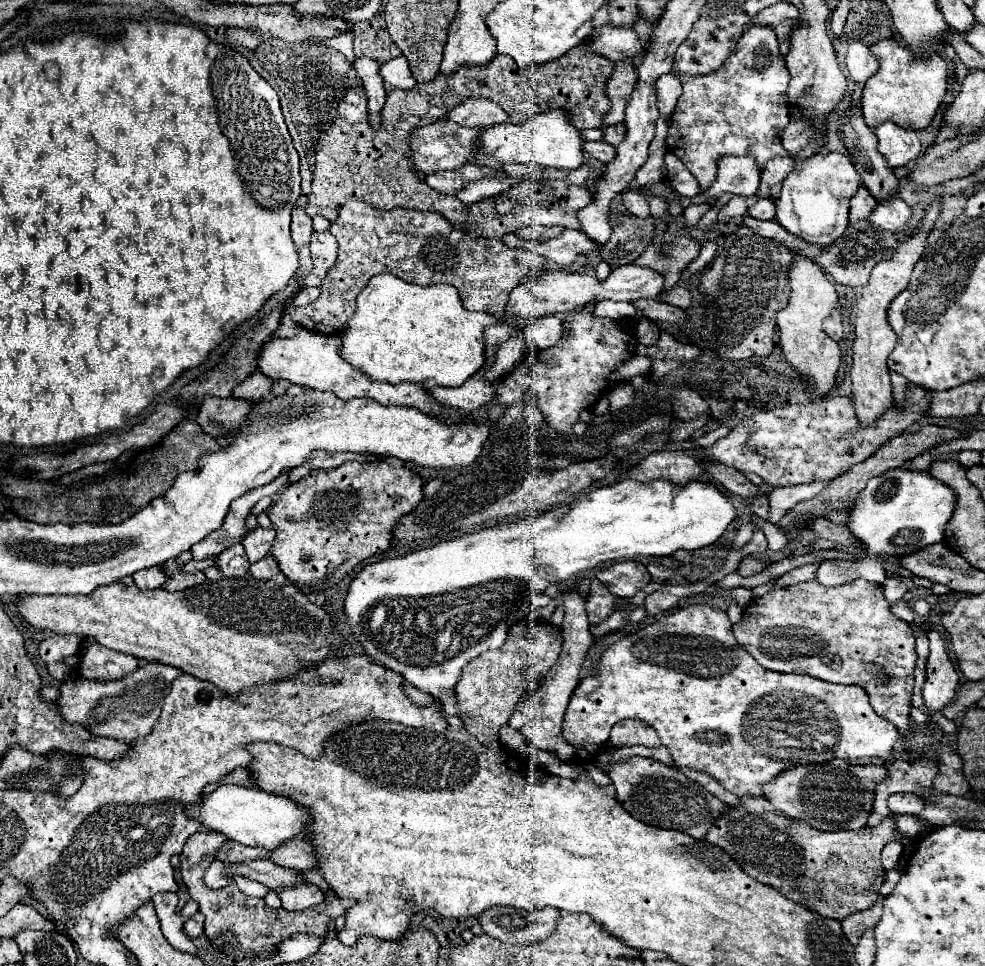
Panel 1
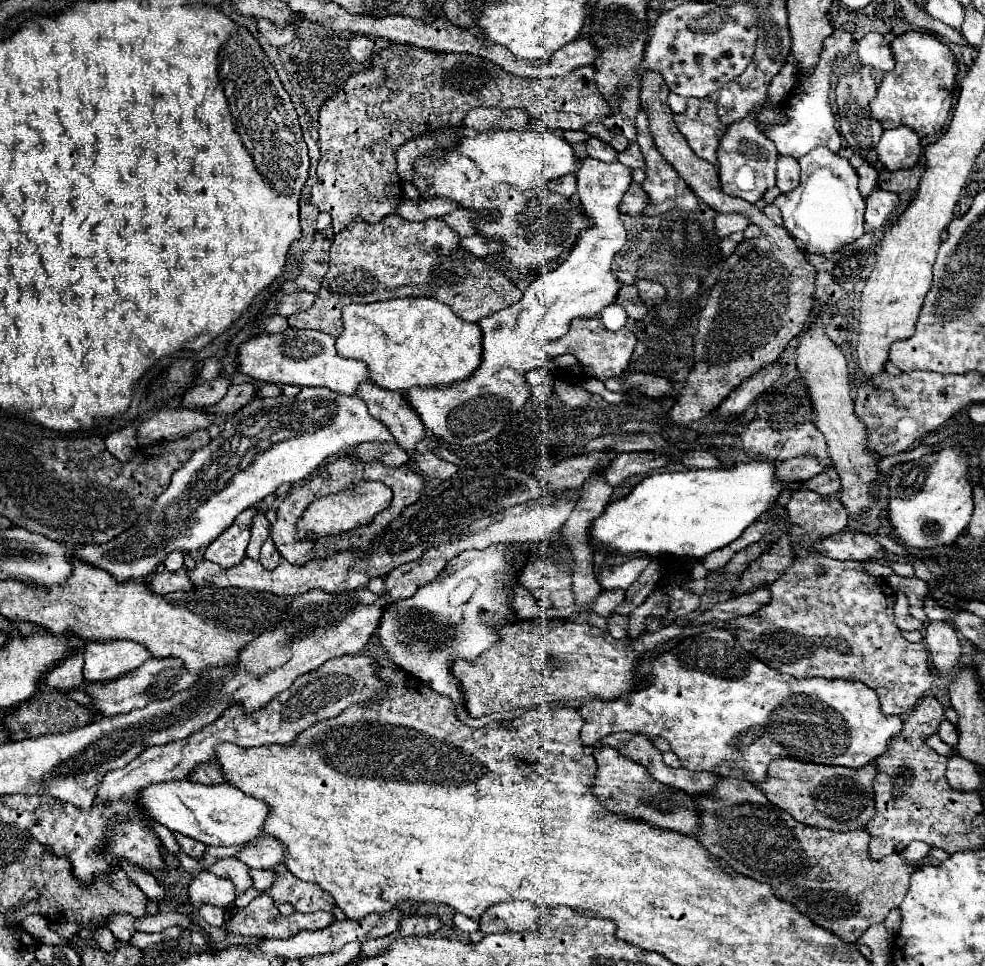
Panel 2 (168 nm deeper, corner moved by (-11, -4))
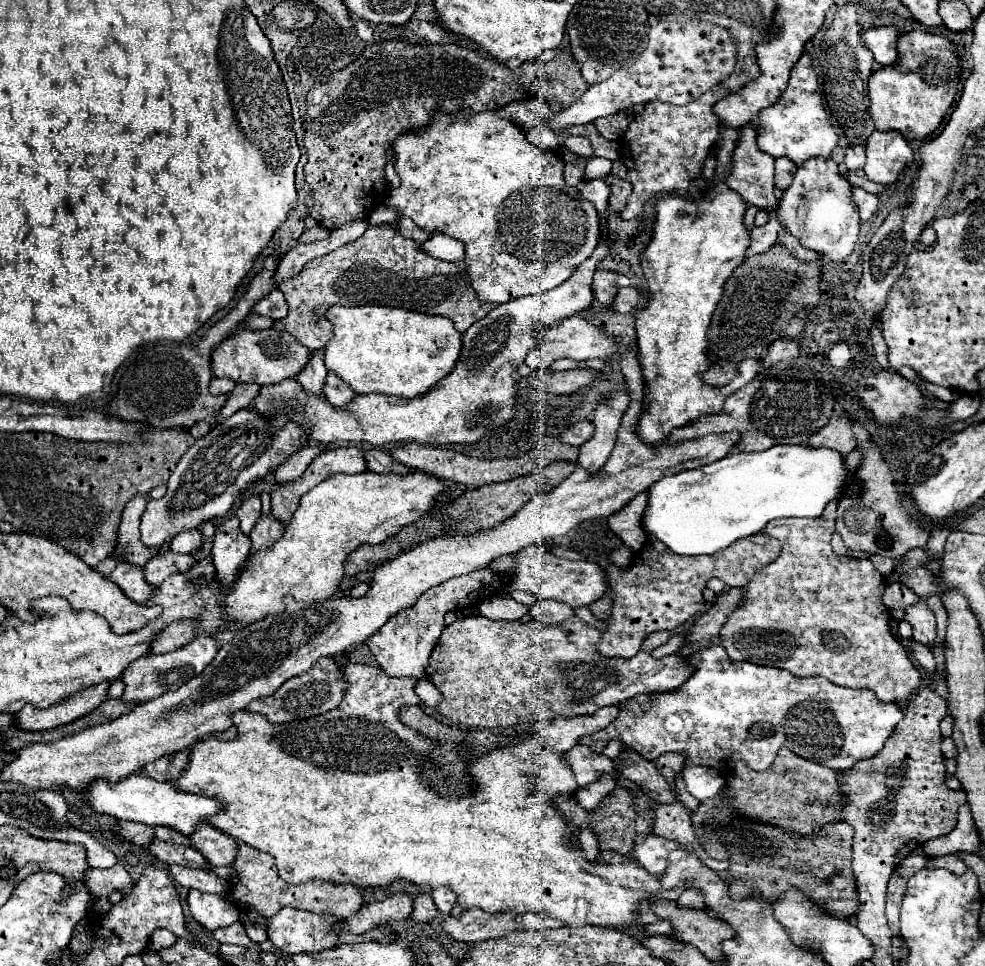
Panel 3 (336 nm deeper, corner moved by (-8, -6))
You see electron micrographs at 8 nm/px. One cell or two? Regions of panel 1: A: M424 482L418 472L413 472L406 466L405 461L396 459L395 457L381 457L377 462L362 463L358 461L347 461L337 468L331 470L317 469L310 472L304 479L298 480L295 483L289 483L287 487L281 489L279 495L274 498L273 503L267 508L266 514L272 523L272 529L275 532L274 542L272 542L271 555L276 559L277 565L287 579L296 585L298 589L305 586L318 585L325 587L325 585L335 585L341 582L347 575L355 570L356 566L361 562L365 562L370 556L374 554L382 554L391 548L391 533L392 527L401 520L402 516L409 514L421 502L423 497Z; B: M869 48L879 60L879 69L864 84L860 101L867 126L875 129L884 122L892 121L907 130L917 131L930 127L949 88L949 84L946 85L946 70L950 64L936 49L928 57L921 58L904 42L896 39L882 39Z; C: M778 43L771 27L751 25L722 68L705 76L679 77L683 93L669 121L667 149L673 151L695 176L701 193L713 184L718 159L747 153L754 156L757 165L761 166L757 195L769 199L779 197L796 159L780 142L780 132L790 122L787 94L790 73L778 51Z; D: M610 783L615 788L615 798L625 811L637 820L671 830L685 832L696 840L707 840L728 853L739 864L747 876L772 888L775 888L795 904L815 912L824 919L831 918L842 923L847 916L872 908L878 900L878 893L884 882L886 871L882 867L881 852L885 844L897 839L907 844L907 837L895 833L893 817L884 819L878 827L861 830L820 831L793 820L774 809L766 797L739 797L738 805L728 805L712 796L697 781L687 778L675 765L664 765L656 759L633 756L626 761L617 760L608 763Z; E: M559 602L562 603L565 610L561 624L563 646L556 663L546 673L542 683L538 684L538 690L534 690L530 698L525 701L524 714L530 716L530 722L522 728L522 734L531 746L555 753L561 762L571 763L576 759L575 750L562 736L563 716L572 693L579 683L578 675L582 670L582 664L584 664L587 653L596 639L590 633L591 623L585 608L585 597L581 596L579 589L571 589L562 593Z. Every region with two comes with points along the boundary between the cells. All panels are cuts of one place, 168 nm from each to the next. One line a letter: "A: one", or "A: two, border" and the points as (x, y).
A: one
B: one
C: two, border (790, 156), (775, 155), (761, 167)
D: two, border (725, 805), (723, 812), (705, 833), (705, 838)
E: one

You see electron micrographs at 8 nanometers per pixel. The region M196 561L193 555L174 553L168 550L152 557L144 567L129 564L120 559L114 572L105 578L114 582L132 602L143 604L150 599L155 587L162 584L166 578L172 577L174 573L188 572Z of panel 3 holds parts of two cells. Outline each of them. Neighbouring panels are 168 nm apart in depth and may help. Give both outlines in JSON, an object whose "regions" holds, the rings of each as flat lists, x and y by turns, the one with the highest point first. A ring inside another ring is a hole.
{"regions":[[[171,550,157,554,142,567,145,582,158,587,166,578,172,577,174,573,184,574,191,570,196,561,193,555,174,553]],[[122,559,118,562,114,572,105,576,105,578,110,582,114,582,132,602,143,604,146,600,149,600,155,587,149,582,145,582,142,567,136,566,136,564,129,564]]]}

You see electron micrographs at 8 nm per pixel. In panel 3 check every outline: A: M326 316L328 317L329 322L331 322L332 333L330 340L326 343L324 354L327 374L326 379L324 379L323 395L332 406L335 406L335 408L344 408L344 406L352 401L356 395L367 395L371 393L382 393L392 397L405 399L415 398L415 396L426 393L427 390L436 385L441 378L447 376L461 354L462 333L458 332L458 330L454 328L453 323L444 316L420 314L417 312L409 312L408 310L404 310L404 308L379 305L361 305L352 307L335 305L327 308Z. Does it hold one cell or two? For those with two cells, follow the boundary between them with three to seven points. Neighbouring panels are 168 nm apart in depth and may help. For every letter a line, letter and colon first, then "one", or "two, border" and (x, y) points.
A: two, border (327, 371), (330, 370), (338, 376), (357, 394)

